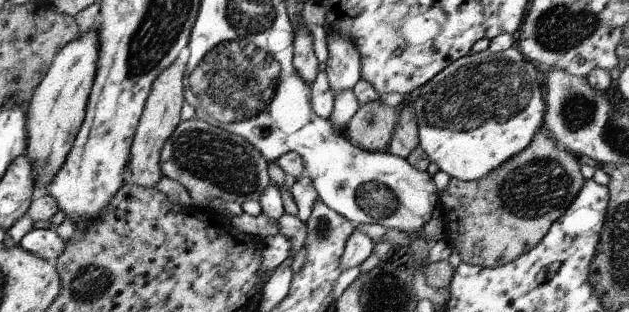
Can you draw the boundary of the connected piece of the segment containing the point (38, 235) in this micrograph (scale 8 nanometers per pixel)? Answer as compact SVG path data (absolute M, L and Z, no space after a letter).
M54 228L32 229L22 237L18 246L44 260L56 263L66 247L64 243Z

